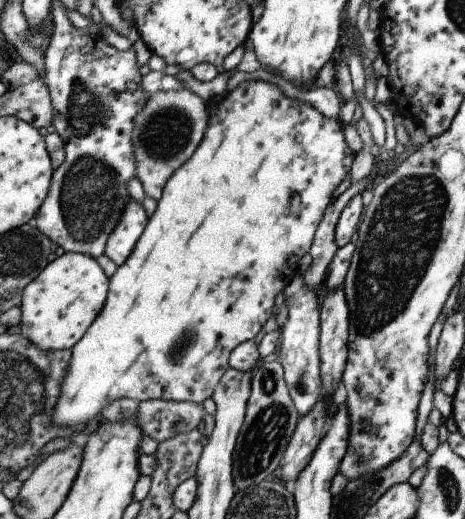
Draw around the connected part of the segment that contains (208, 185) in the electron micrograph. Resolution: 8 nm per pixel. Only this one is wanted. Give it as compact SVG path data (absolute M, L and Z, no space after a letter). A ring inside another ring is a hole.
M243 81L236 89L226 93L225 97L218 99L219 105L215 113L208 117L209 122L204 137L193 156L185 165L177 169L167 181L161 197L157 203L157 210L141 235L139 241L129 255L129 259L118 267L113 277L109 279L107 300L97 319L89 325L85 336L72 348L73 359L63 381L61 397L55 405L55 421L57 429L63 425L81 425L85 428L87 421L95 419L103 407L117 399L137 399L139 402L155 399L177 402L203 402L213 397L215 387L219 385L221 377L230 369L229 357L241 344L254 340L263 325L272 317L275 307L275 297L284 293L285 287L298 274L298 263L302 256L310 253L317 227L324 220L325 211L332 203L333 192L351 172L355 153L349 149L344 137L345 125L338 119L323 117L315 107L307 101L290 99L279 87L267 81Z

